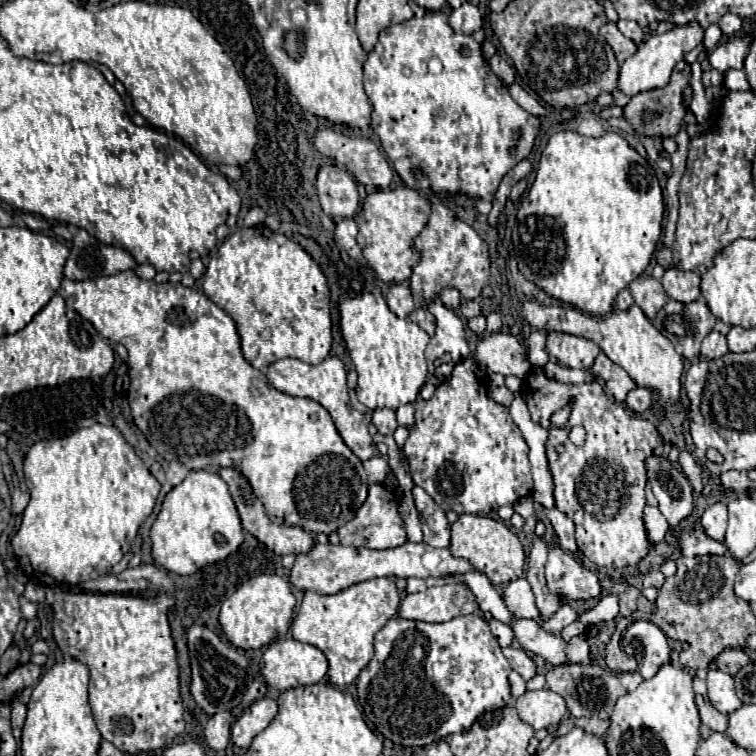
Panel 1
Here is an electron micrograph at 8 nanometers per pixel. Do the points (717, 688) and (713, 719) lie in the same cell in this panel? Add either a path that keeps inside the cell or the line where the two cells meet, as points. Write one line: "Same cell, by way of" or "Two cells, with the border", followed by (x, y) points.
Two cells, with the border (704, 675), (707, 683), (707, 694), (712, 705), (718, 711), (727, 713), (729, 716)

